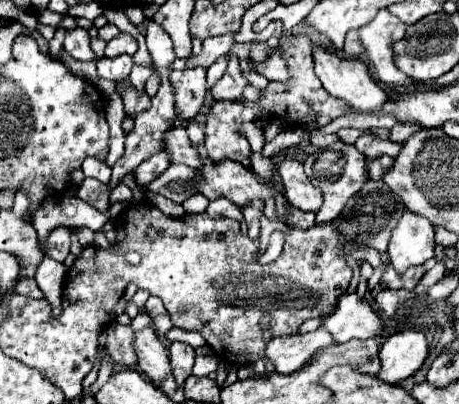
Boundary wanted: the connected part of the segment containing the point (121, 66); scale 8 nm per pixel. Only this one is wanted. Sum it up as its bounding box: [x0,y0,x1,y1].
[97,56,133,82]

